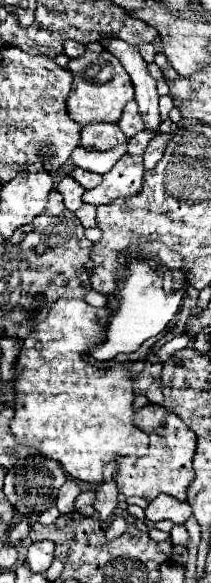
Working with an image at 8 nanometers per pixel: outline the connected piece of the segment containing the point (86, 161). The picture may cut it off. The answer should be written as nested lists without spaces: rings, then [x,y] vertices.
[[[79,145],[71,153],[71,161],[83,169],[91,169],[103,175],[119,161],[123,153],[125,153],[125,145],[117,147],[115,151],[93,151],[93,149],[85,149]]]

